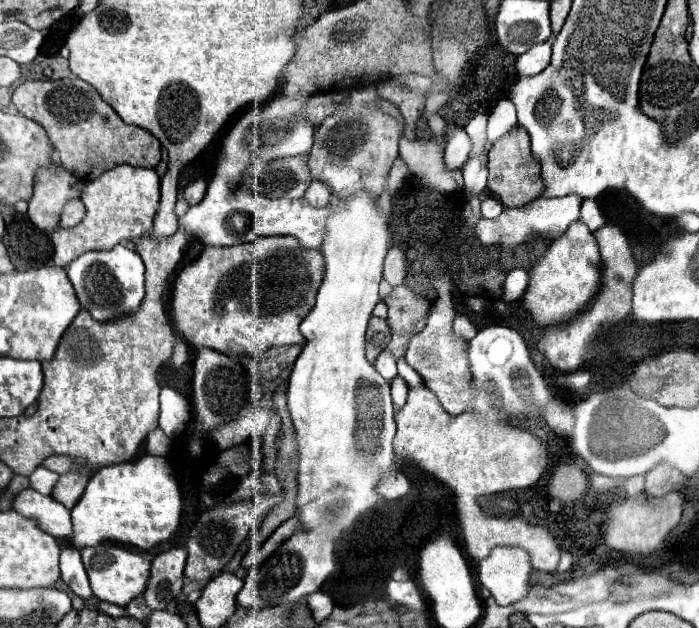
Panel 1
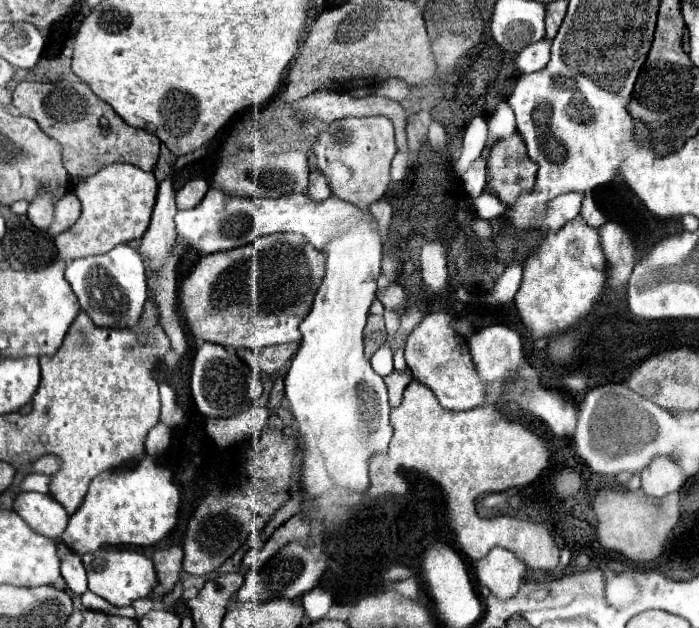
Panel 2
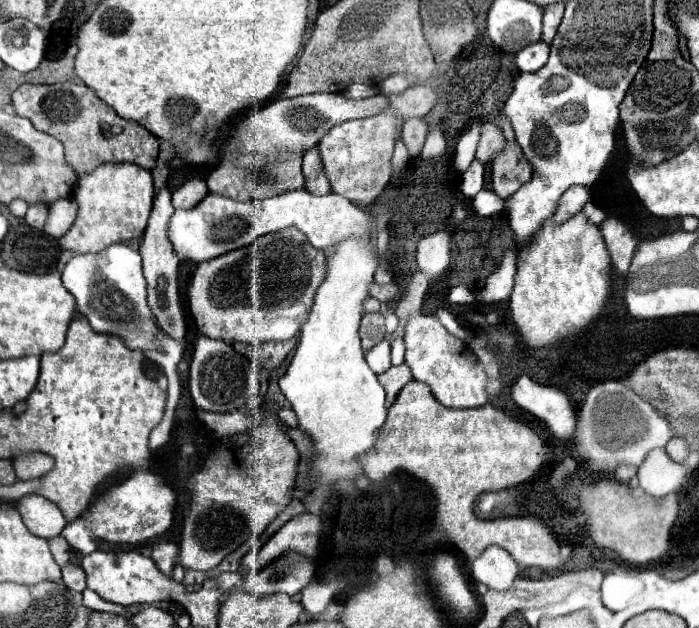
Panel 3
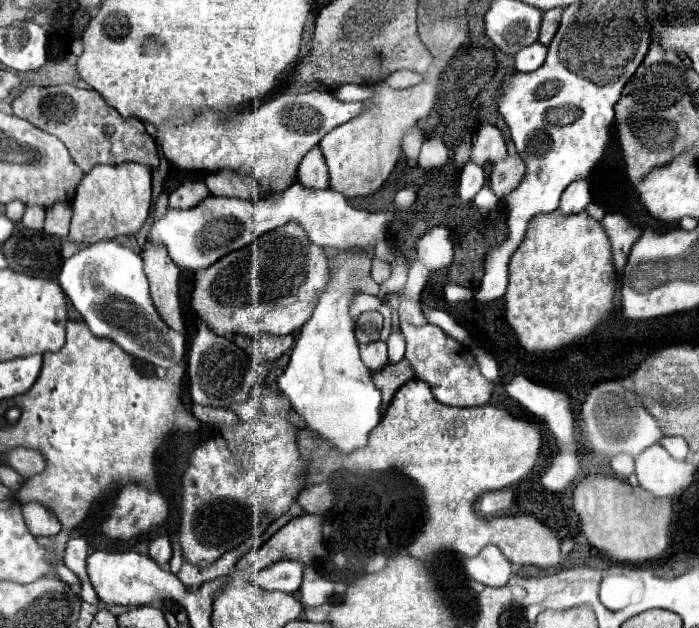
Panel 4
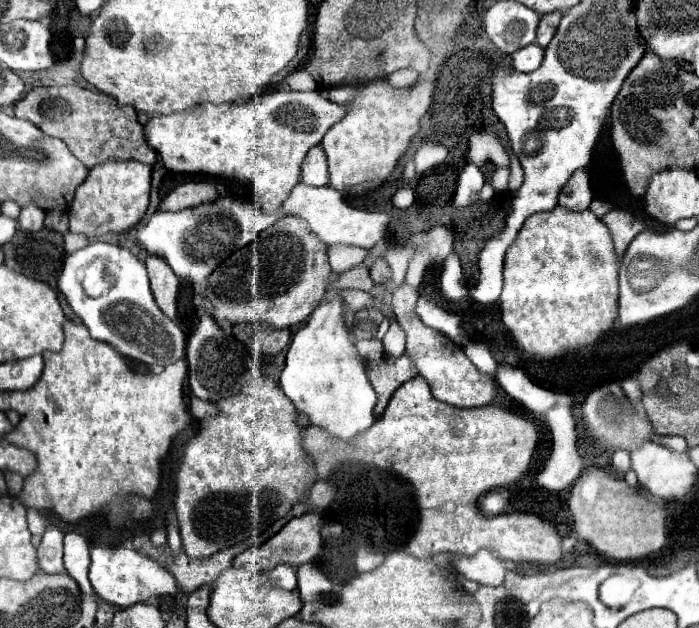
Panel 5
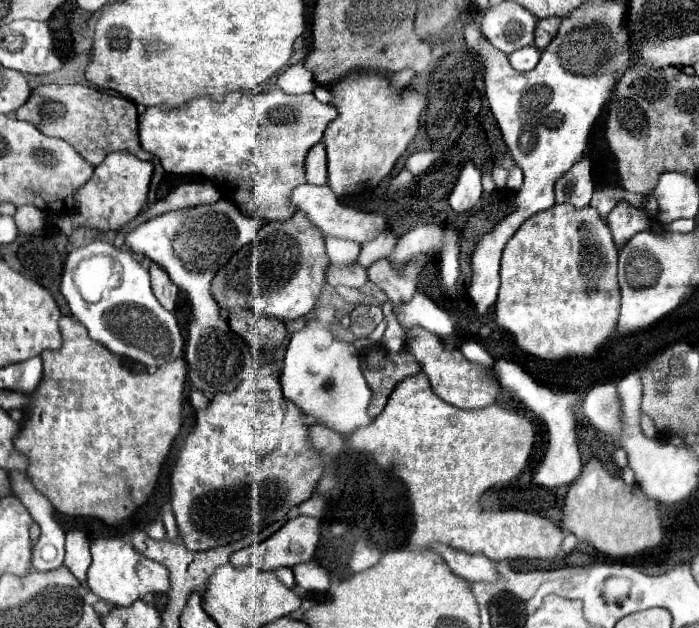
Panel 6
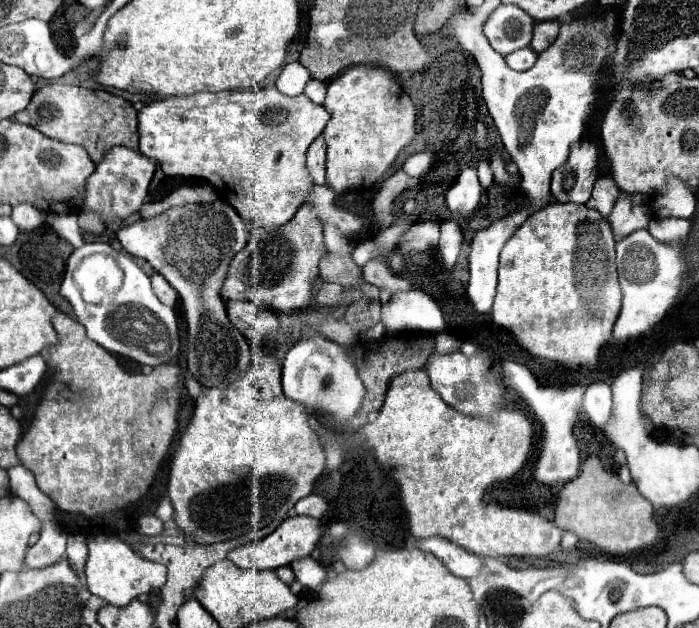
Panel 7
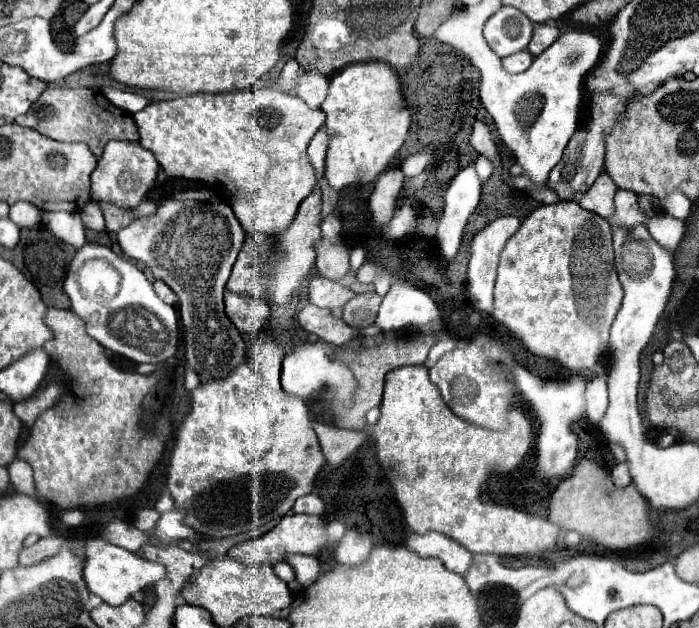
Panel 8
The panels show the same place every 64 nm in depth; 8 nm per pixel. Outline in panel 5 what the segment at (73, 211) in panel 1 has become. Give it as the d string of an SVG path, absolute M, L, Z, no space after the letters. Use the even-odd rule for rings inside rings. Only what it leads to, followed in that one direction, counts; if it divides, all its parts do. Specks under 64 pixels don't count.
M48 212L46 226L60 232L60 234L66 234L68 232L68 216L64 212Z

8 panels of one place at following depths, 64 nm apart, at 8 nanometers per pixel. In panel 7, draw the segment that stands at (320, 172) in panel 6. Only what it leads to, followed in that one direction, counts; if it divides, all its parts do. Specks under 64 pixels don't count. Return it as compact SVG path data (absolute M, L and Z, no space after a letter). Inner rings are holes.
M320 134L308 148L308 170L310 170L310 176L314 178L314 184L326 184L324 176L326 176L326 142L324 142L324 136Z

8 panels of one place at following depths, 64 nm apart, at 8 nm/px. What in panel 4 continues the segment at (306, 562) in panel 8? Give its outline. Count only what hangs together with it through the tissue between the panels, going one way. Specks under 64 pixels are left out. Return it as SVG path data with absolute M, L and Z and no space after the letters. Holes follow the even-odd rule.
M312 566L304 570L300 586L300 600L304 606L320 606L332 596L332 592L334 592L334 582L322 578Z

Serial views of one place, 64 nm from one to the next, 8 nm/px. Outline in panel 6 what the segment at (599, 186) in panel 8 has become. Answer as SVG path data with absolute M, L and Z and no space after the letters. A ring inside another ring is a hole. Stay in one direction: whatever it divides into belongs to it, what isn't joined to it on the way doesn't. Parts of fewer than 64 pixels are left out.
M600 186L600 188L594 190L594 196L592 196L590 206L594 206L594 208L598 210L598 214L600 214L602 218L606 218L608 212L610 212L620 200L626 200L626 202L630 202L630 204L634 204L634 206L642 206L644 196L640 196L640 194L630 194L630 192L622 190L622 188L616 188L616 186Z

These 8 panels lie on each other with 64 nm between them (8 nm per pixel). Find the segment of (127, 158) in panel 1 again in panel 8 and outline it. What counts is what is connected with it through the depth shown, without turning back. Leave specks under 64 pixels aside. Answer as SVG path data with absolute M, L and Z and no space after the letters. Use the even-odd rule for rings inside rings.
M48 88L32 108L16 120L18 126L28 126L52 140L60 142L84 142L96 154L102 156L102 150L108 140L138 140L138 130L132 122L132 114L112 108L100 90L92 88Z

